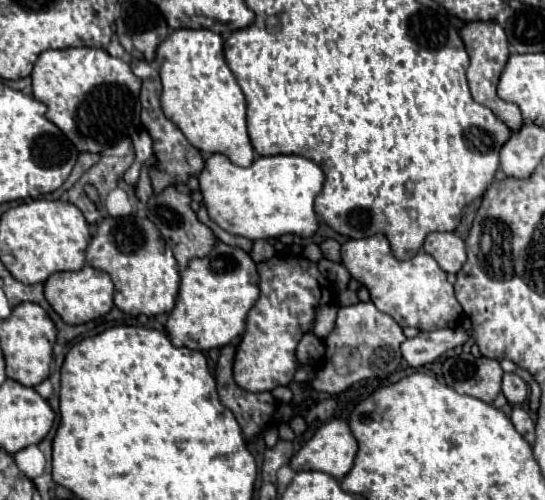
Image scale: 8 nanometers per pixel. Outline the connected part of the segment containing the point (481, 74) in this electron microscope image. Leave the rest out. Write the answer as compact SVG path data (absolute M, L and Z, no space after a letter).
M492 20L492 22L472 22L472 24L466 24L460 30L460 36L466 44L466 50L468 50L468 56L470 56L470 62L472 62L470 68L468 68L468 84L470 84L472 98L476 102L480 102L482 106L490 108L512 132L518 132L526 124L526 118L522 116L520 108L516 104L506 102L496 94L500 74L502 74L502 70L508 62L508 56L510 56L508 40L506 40L506 34L504 34L502 26L496 20Z

